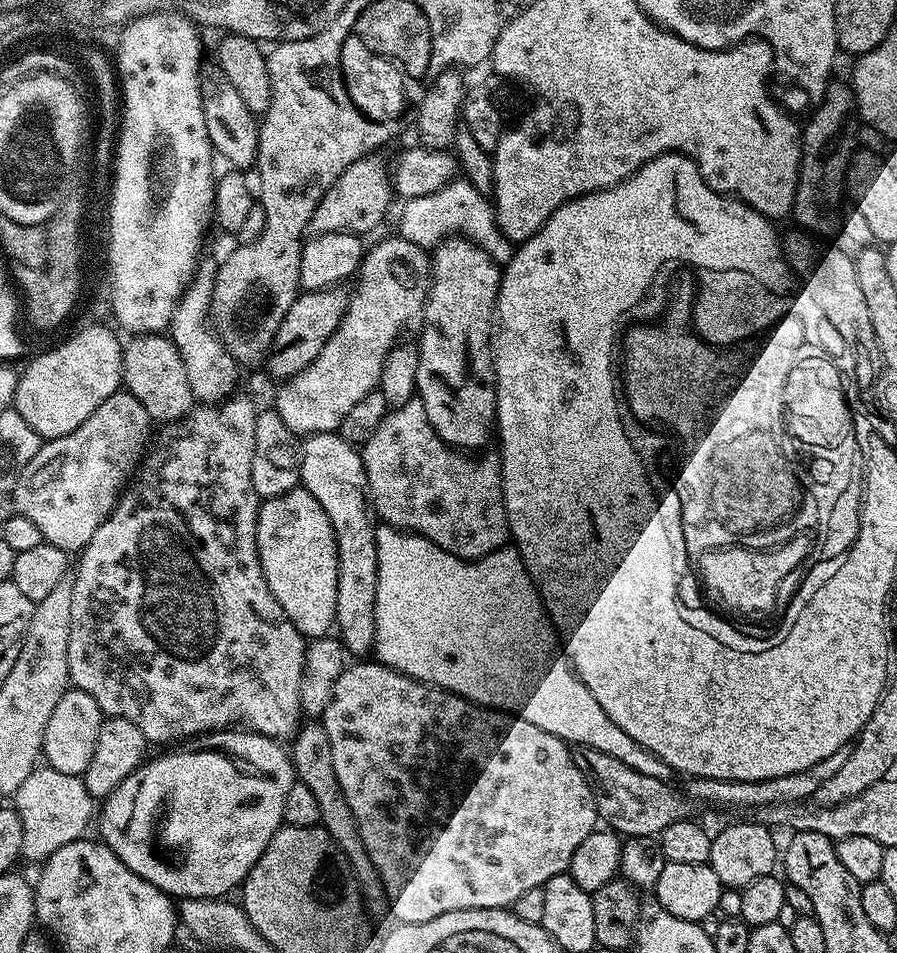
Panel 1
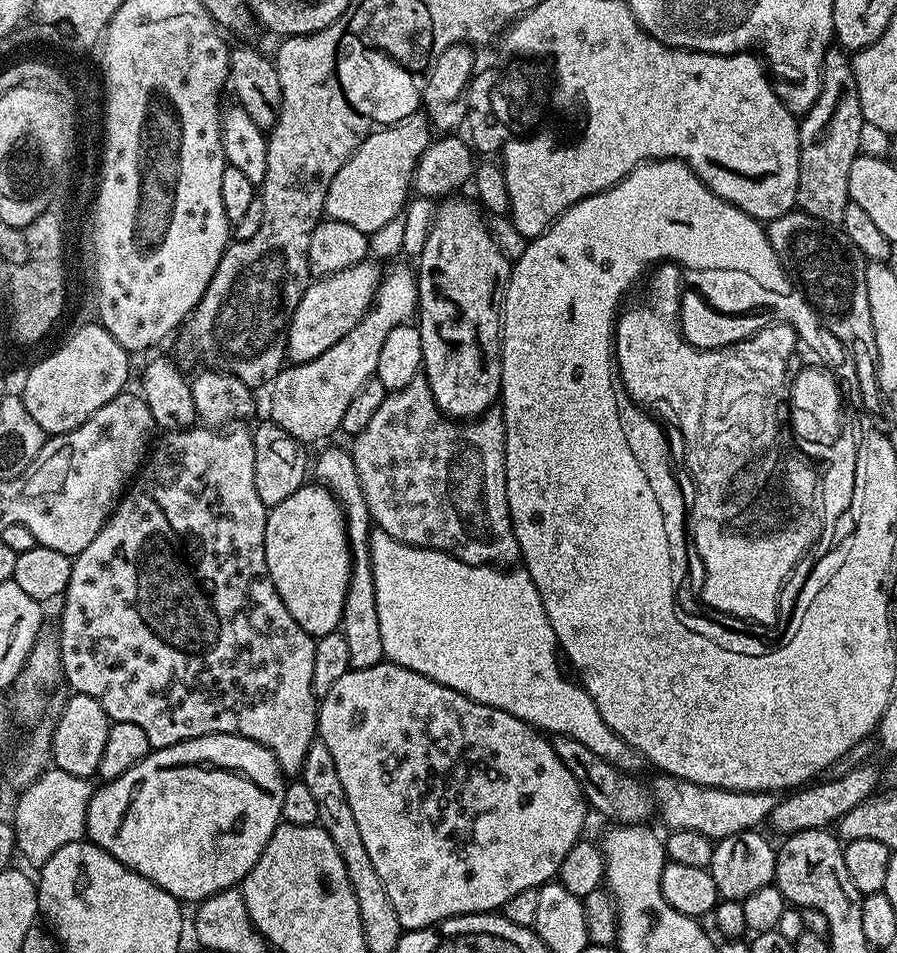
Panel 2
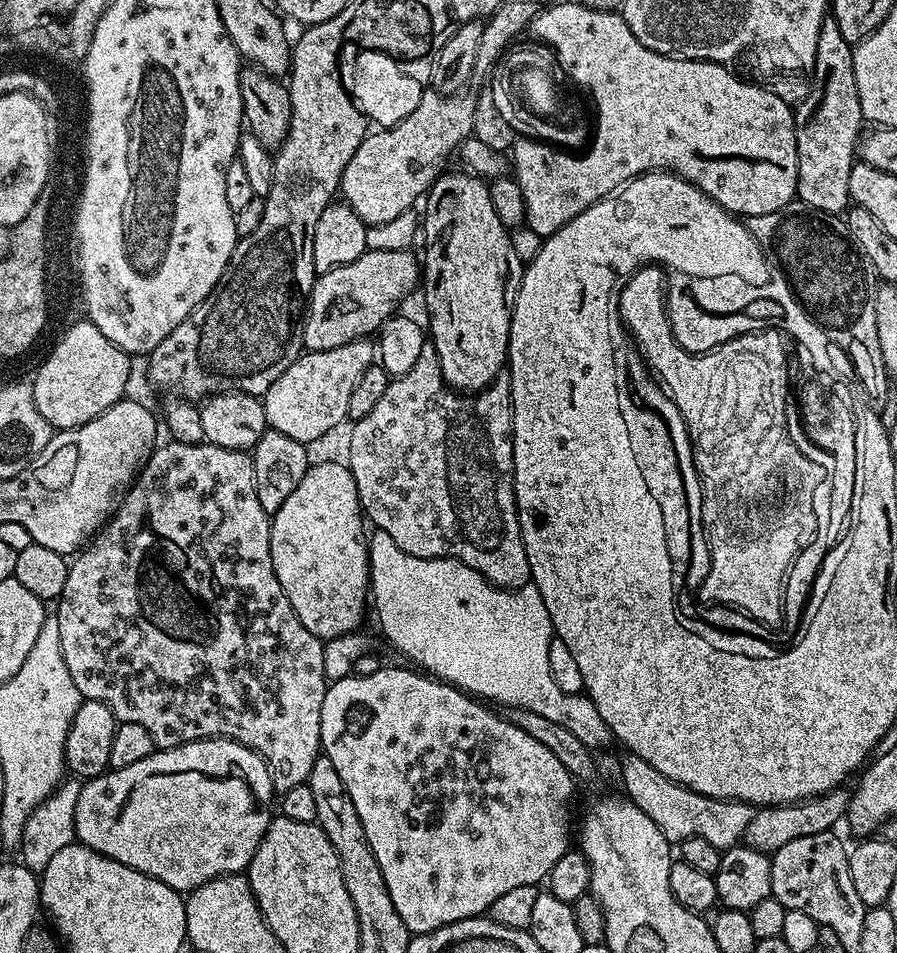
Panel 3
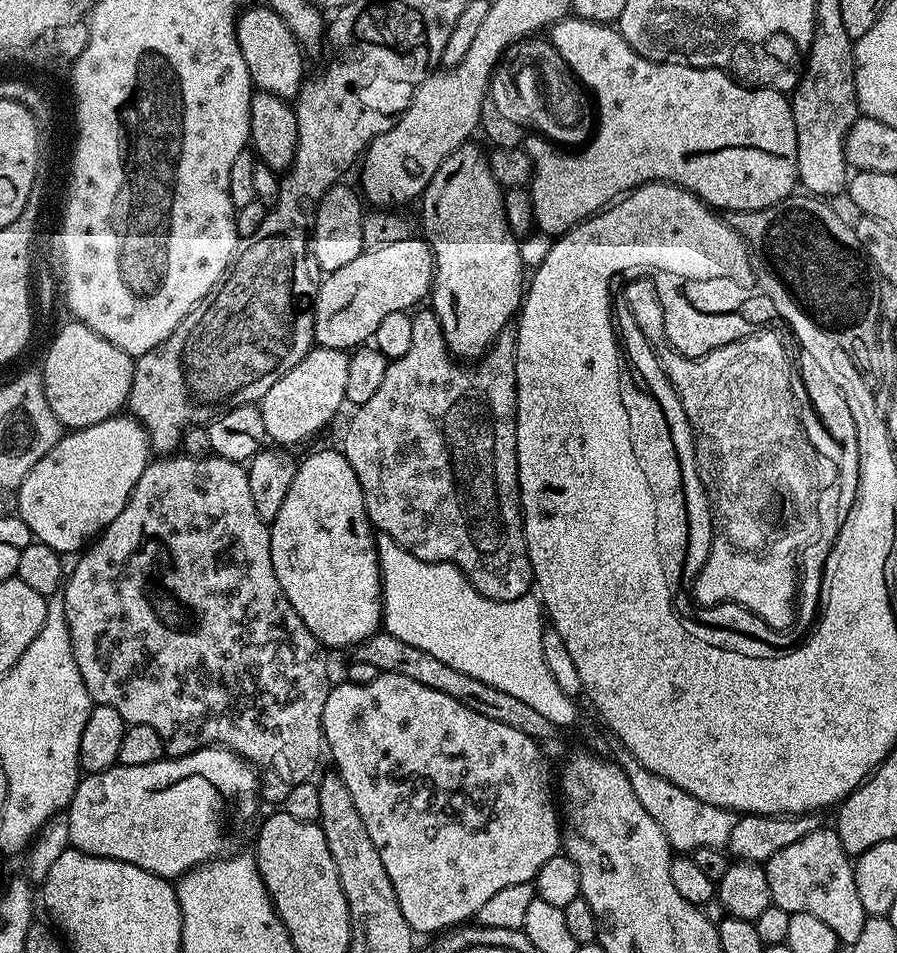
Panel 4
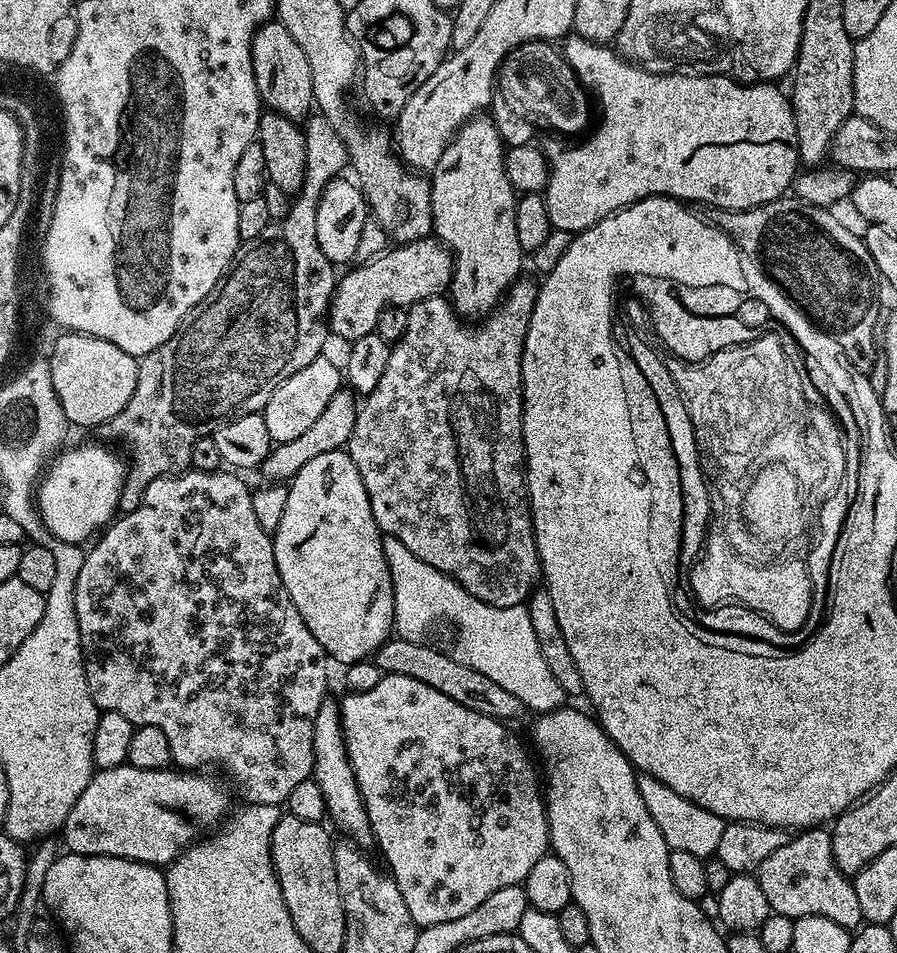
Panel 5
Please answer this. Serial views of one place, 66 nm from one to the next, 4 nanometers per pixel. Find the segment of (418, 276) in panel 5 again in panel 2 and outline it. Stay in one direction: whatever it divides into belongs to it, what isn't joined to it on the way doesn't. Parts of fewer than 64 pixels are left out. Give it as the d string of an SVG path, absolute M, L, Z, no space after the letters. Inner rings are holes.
M365 258L362 262L358 262L346 270L338 270L334 274L313 279L309 283L294 310L292 321L288 323L286 356L292 364L305 364L318 358L318 354L330 350L330 346L334 346L334 342L338 342L346 334L350 334L350 330L354 330L354 326L371 308L372 301L376 298L376 289L380 287L382 268L375 263L379 264L375 259Z

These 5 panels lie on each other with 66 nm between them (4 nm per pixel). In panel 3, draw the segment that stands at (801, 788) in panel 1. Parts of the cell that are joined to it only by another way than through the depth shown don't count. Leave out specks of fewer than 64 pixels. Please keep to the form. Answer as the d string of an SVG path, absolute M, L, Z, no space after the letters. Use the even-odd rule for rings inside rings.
M623 751L620 758L620 778L623 791L660 830L668 842L679 844L686 838L702 837L721 852L735 847L744 836L746 826L753 818L755 807L732 800L712 799L666 778L640 755Z

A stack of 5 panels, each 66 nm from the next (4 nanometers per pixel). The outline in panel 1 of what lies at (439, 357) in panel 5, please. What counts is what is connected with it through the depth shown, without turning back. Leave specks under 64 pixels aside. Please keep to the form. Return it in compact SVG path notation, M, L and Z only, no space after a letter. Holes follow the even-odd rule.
M413 398L402 406L391 409L382 418L382 422L378 422L374 434L370 434L370 438L362 445L362 457L366 482L368 483L368 497L371 500L375 515L391 528L399 528L402 532L412 532L416 536L426 538L430 542L434 542L434 546L438 546L442 550L449 552L450 555L458 556L462 560L478 560L481 556L489 556L492 552L498 551L499 548L505 547L509 543L510 533L508 530L508 515L504 505L504 487L500 477L499 459L492 455L484 456L481 460L475 460L472 456L475 455L465 454L463 451L451 448L449 444L442 442L442 438L438 438L438 434L433 430L426 418L426 410L422 406L422 402L418 398Z

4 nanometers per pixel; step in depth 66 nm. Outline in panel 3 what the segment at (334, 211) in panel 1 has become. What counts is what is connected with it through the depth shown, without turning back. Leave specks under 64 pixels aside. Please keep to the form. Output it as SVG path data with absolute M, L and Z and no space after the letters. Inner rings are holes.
M435 90L419 93L413 107L403 113L404 116L393 128L384 128L381 132L369 131L363 142L357 144L354 158L346 162L346 170L340 178L339 195L343 203L354 210L354 214L369 226L390 222L398 218L398 214L409 211L416 199L427 193L436 181L438 172L436 168L444 160L447 152L455 153L463 140L472 135L472 104L469 101L459 100L456 94L441 94Z

